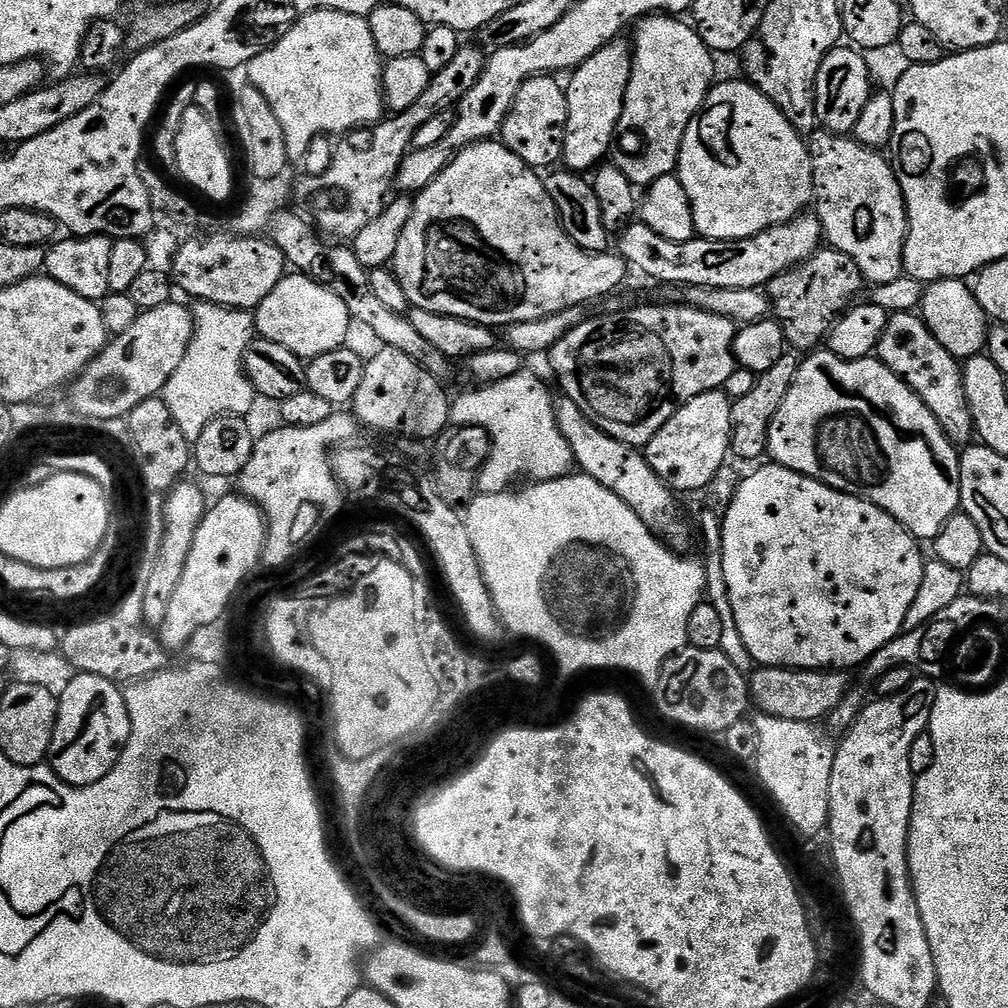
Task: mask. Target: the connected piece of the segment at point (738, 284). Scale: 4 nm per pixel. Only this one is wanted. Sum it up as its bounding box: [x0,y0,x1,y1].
[618,214,822,289]

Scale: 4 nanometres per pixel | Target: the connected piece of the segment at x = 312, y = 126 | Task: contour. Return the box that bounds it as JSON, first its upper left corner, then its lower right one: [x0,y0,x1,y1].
[246,9,385,157]

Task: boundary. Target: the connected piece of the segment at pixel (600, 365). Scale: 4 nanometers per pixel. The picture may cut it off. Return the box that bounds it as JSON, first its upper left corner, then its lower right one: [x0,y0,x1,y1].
[550,302,738,449]

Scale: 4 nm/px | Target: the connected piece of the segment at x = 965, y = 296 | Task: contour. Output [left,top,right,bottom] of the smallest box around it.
[918,279,990,362]

